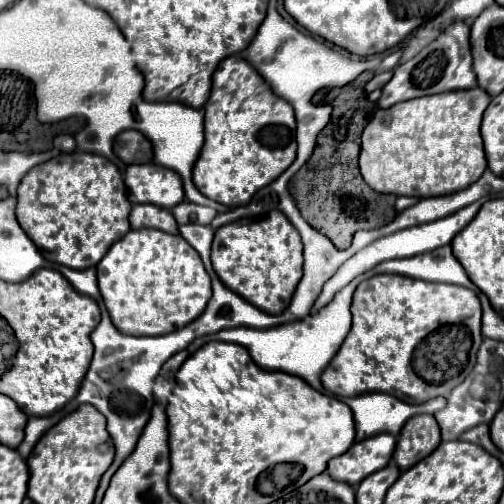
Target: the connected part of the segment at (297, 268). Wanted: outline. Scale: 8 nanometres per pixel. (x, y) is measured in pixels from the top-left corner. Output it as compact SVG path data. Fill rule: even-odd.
M273 209L271 217L247 217L219 227L212 242L211 261L215 273L231 291L257 309L277 315L287 309L301 281L303 243L289 219L279 209Z

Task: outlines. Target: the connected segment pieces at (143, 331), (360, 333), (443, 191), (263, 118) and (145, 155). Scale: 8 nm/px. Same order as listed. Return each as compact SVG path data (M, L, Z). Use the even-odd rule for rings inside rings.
M131 229L123 239L113 243L97 265L97 279L103 303L113 325L129 335L165 335L197 319L211 299L211 277L193 247L181 237L159 229Z
M375 275L363 281L353 295L353 325L343 341L339 353L321 375L323 387L339 397L363 395L371 391L391 393L409 403L425 403L433 397L447 397L457 383L461 383L475 365L481 335L481 305L473 291L447 285L429 283L401 275Z
M475 87L469 91L449 91L449 93L403 101L389 109L377 109L373 119L363 131L363 145L359 155L359 167L363 179L371 189L379 193L409 195L419 199L433 195L447 195L469 187L469 183L475 183L487 169L479 125L489 101L491 97L479 87Z
M243 57L223 59L213 75L213 91L205 105L205 143L193 167L195 187L217 203L247 205L257 189L269 185L295 161L295 151L293 107L277 97Z
M123 131L117 135L113 151L117 147L117 157L131 165L131 163L149 163L153 157L153 147L145 135L139 131Z

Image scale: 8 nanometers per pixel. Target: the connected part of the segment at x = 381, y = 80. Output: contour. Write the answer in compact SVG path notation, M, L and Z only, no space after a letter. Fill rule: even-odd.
M391 71L377 73L377 75L375 75L375 77L373 77L373 79L371 79L367 85L365 85L365 91L367 91L367 93L371 93L371 91L375 91L375 89L381 89L381 87L383 87L383 85L385 85L385 83L391 79L391 75L393 75Z

